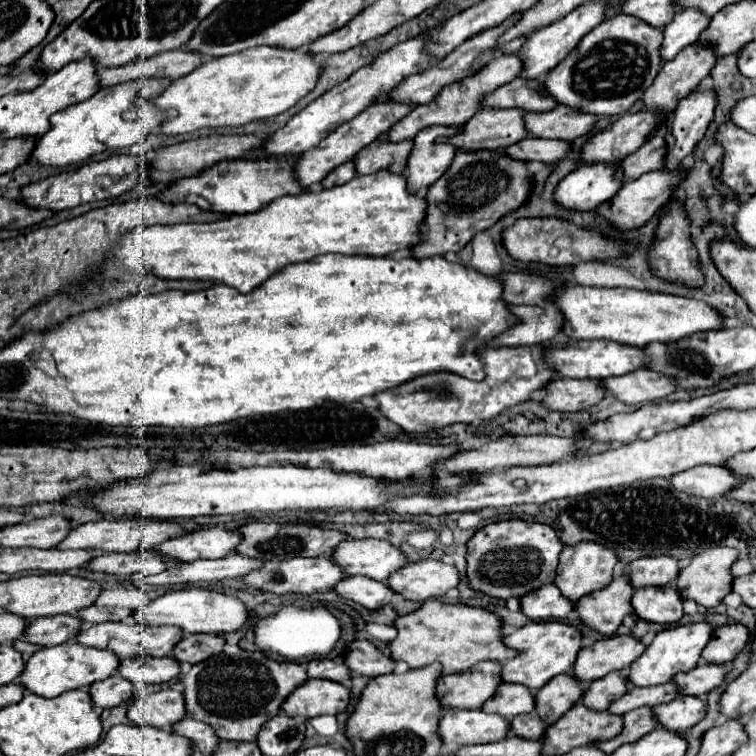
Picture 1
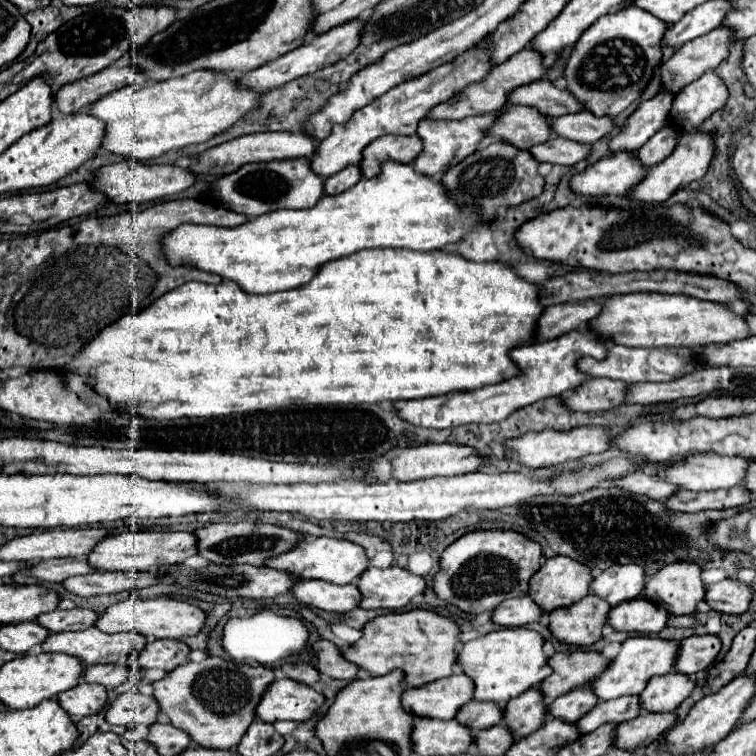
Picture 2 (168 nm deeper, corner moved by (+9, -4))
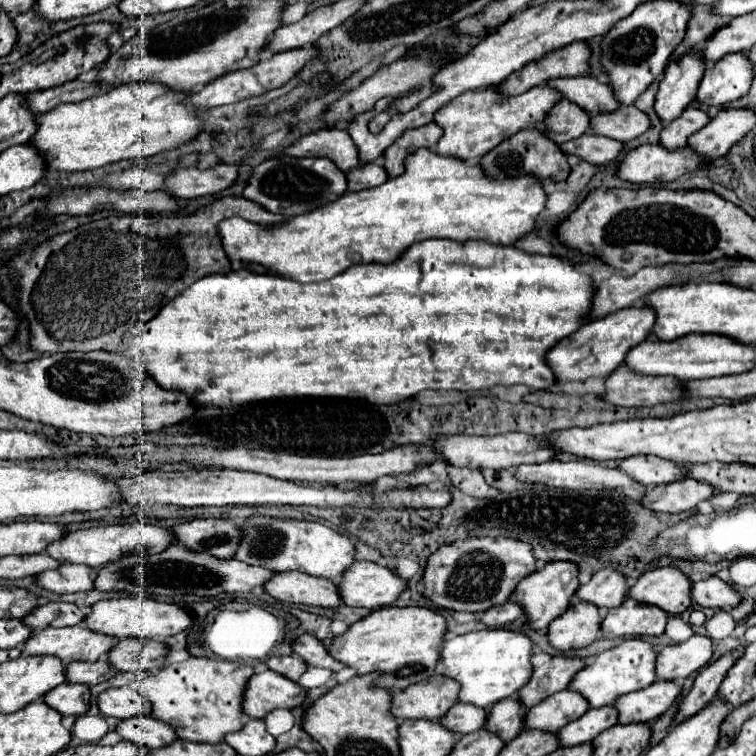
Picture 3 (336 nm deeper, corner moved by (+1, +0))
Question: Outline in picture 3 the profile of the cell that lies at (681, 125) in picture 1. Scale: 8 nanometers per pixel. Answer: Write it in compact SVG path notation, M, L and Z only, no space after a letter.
M728 53L712 63L698 87L698 101L704 105L726 105L748 93L754 79L754 65L744 53Z

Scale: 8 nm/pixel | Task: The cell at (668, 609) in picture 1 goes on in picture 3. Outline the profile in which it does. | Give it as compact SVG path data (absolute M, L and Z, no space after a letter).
M624 599L620 607L608 609L600 623L606 639L618 637L658 637L664 633L668 615L658 607L636 603L634 599Z

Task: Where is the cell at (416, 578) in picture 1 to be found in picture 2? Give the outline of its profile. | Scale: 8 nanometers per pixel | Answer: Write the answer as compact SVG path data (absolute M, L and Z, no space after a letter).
M398 565L376 569L370 567L360 575L358 589L362 593L362 609L404 609L412 597L426 591L426 579Z

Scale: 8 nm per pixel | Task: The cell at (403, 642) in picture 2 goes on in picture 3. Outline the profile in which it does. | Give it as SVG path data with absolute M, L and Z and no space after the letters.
M382 607L352 623L348 631L334 637L326 649L336 661L344 663L346 667L354 667L358 675L380 671L376 685L392 691L420 683L434 673L444 631L444 617L426 607Z

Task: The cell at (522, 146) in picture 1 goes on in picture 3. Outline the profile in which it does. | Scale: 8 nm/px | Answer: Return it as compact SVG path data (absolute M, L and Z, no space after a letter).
M588 133L588 135L582 135L580 139L574 139L574 141L560 145L560 147L564 147L564 151L568 155L578 155L588 163L608 165L618 159L620 151L624 149L624 143L610 139L610 137Z

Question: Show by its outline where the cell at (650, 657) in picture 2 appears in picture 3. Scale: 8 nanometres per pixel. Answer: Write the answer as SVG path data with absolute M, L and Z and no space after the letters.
M628 639L628 641L620 643L618 647L596 655L584 669L580 669L574 675L568 689L580 693L592 709L612 705L620 695L640 691L656 681L654 661L656 661L656 651L650 643L646 643L642 639Z

